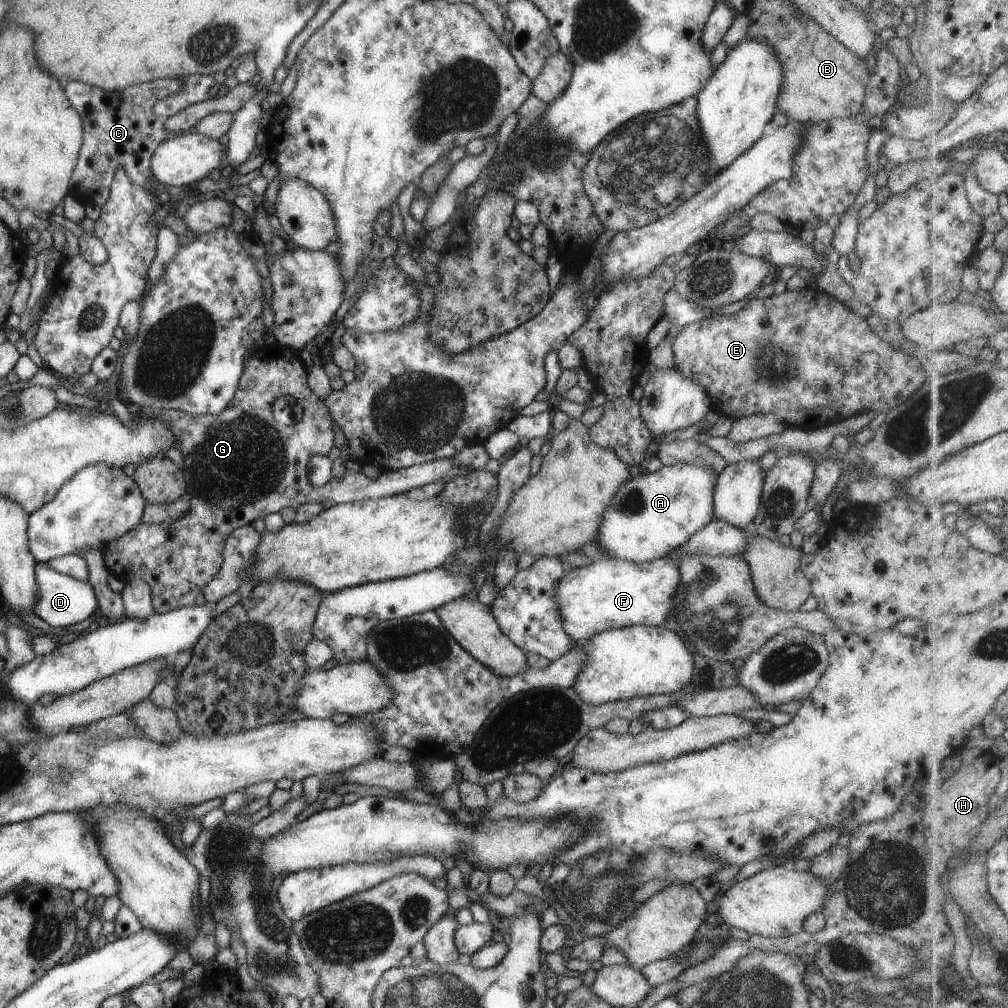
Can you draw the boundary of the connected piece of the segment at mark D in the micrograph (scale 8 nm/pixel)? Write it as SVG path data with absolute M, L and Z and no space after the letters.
M38 562L34 569L35 580L38 585L38 601L33 605L32 612L47 622L51 628L62 628L75 622L79 623L92 612L96 612L97 601L94 588L86 580L80 581L62 575L42 562Z

